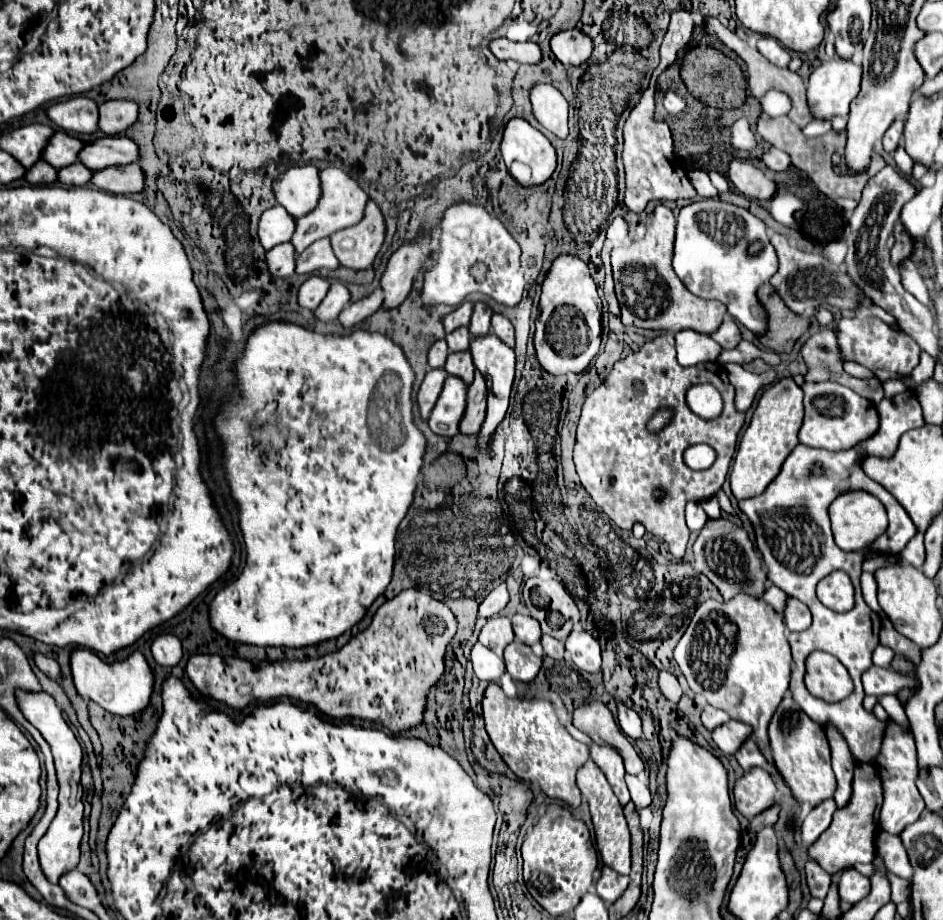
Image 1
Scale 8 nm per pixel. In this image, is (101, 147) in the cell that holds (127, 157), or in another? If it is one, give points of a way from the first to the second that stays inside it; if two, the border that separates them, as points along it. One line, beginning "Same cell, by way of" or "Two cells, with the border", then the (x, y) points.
Same cell, by way of (126, 158)

